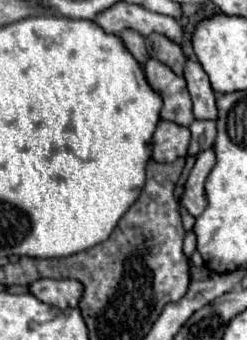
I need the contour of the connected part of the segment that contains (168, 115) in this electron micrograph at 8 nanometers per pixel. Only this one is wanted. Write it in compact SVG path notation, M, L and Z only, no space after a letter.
M149 59L143 71L145 71L147 83L163 99L161 119L189 127L193 121L193 113L191 113L191 97L189 97L185 79L177 77L171 69L167 69L167 65L155 59Z

